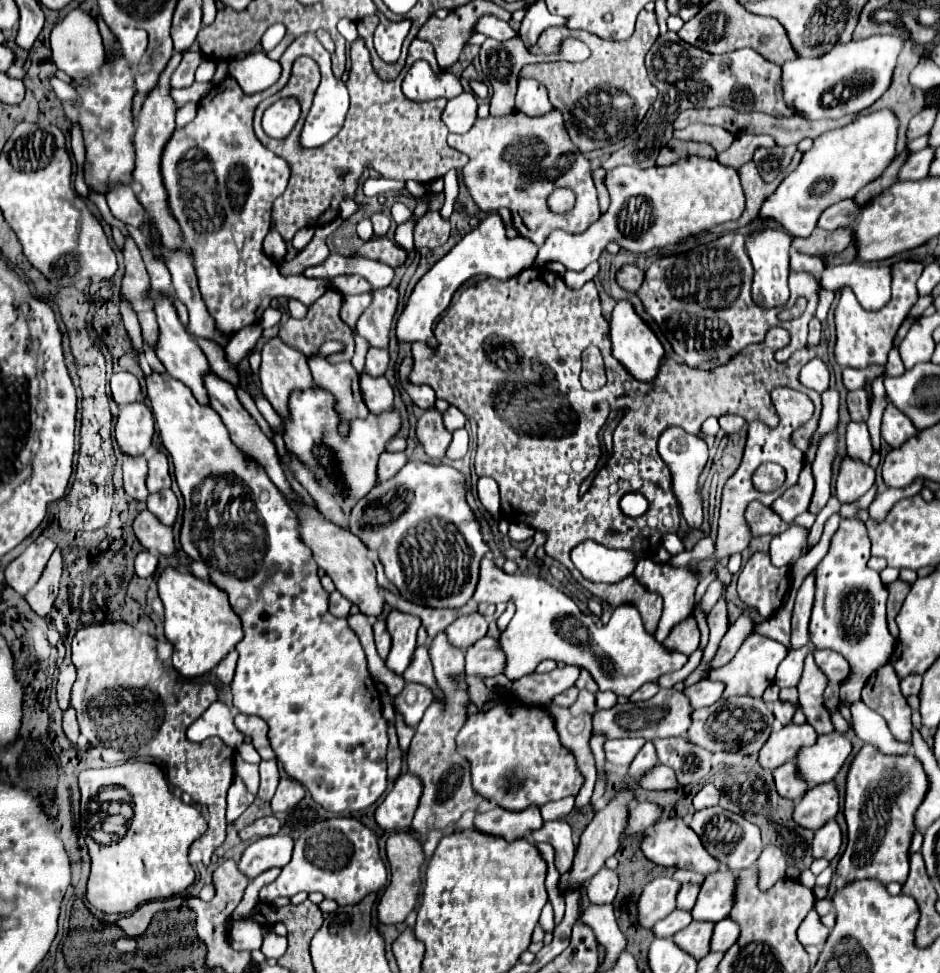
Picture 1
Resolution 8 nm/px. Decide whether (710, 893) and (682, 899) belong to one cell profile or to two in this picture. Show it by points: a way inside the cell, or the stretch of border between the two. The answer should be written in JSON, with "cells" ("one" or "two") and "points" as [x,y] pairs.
{"cells":"two","points":[[691,911],[695,907],[702,883]]}

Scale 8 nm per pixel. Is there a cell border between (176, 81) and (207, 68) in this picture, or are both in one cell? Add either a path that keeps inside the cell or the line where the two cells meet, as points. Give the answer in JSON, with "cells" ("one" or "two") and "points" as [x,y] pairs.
{"cells":"two","points":[[196,83],[195,72],[203,58]]}

